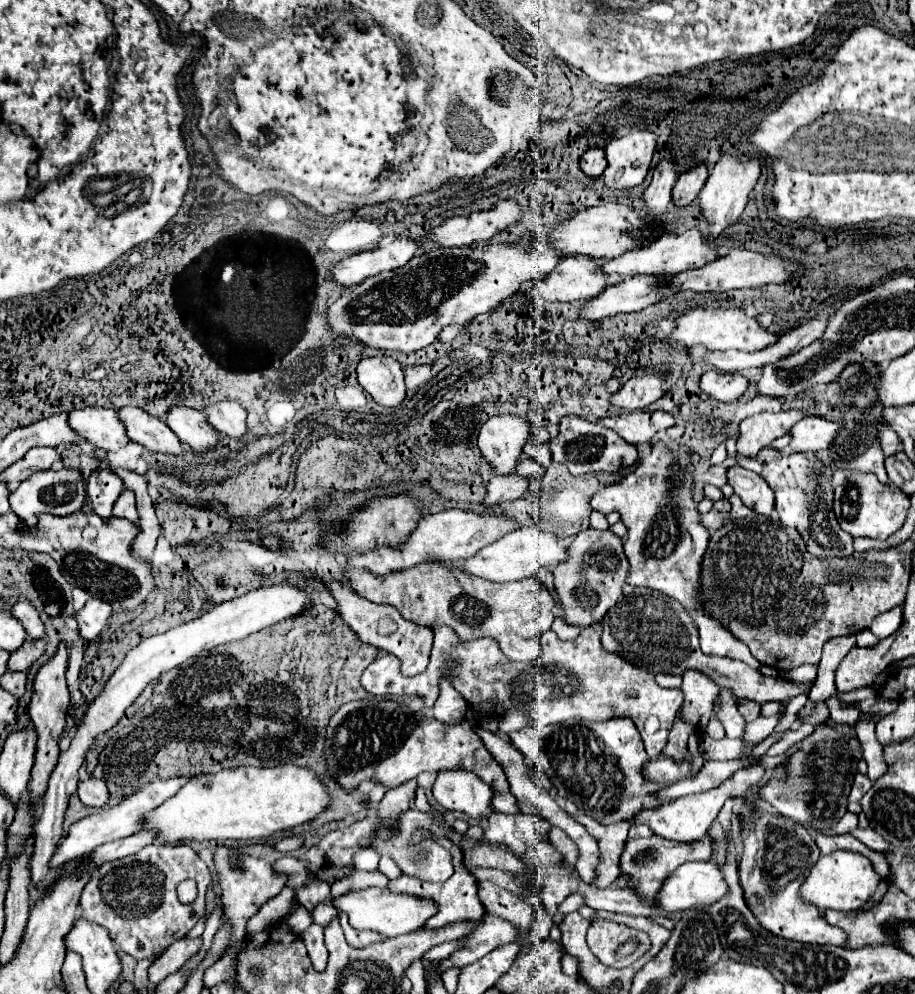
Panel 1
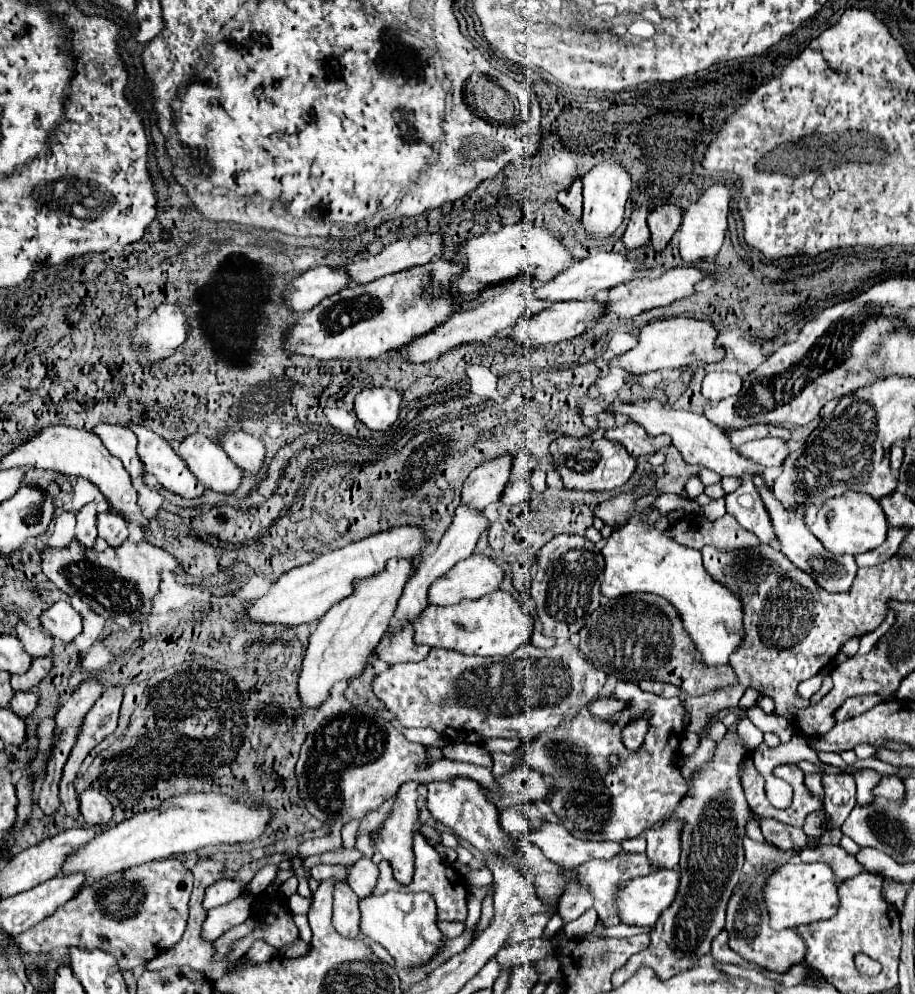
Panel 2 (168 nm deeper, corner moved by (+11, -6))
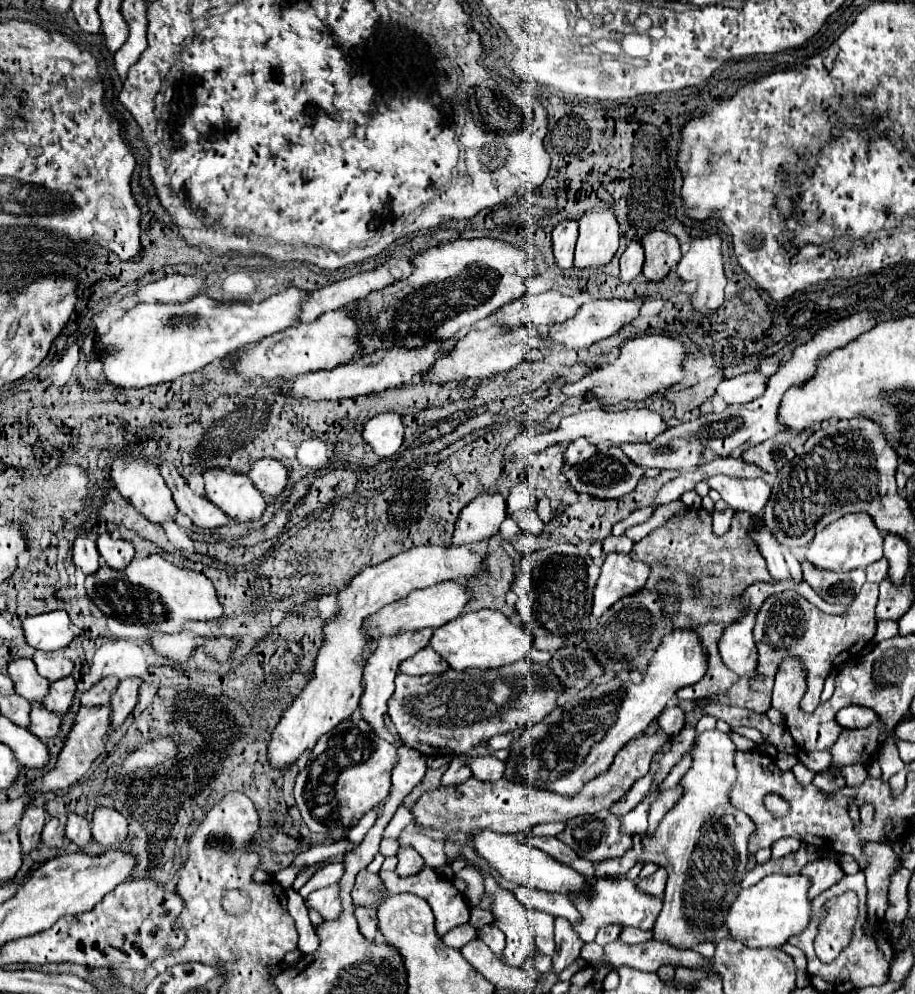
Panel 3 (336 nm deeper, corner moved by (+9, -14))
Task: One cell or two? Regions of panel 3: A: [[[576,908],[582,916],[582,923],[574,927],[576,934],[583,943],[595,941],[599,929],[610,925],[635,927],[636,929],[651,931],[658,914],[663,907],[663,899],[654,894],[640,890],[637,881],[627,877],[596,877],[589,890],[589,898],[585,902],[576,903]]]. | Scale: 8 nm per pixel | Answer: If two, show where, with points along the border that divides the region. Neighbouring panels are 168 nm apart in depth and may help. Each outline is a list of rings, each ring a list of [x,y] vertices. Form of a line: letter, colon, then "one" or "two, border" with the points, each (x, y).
A: one

